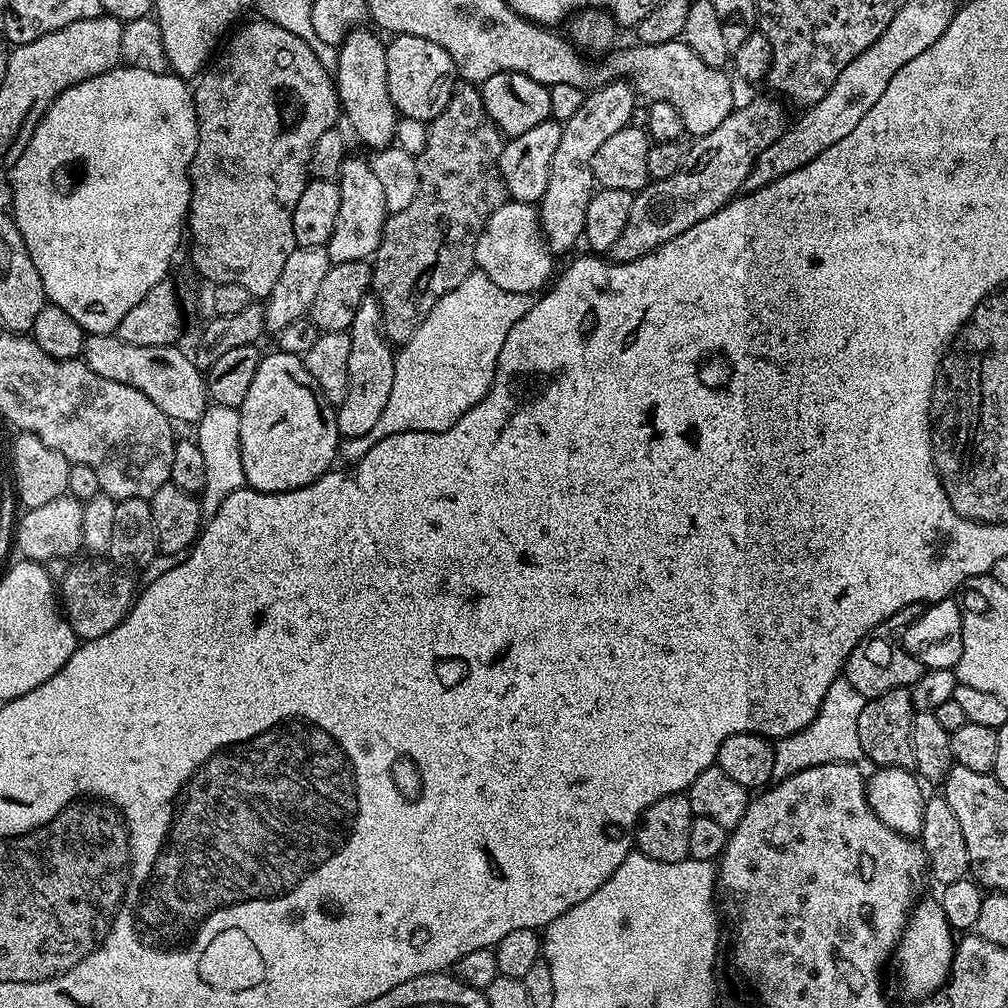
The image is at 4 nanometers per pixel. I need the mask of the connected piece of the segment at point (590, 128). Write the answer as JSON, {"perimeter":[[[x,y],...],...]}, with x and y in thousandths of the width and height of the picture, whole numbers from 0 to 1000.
{"perimeter":[[[606,79],[596,87],[588,87],[580,94],[577,106],[569,117],[559,120],[558,138],[550,149],[550,161],[546,161],[546,181],[542,181],[542,192],[534,200],[534,217],[541,242],[549,252],[563,250],[576,241],[581,224],[581,204],[589,189],[587,162],[597,141],[605,133],[624,126],[625,113],[633,103],[633,92],[624,80]]]}

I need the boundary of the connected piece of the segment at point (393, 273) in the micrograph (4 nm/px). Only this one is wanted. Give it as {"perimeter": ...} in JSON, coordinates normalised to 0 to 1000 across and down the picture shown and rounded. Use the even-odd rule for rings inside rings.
{"perimeter":[[[457,82],[449,91],[442,109],[435,113],[425,123],[423,149],[415,156],[415,190],[411,200],[403,208],[395,208],[386,213],[379,228],[379,240],[372,254],[368,255],[369,285],[379,308],[381,334],[390,342],[400,343],[419,323],[419,319],[431,308],[435,296],[438,296],[454,280],[462,276],[472,266],[472,245],[474,236],[490,208],[502,200],[500,182],[496,176],[496,154],[502,142],[496,126],[482,113],[476,96],[475,86],[467,82]]]}

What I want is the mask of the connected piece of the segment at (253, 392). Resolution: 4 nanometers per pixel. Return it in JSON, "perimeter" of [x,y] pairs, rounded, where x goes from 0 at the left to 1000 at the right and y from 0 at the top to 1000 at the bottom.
{"perimeter":[[[271,347],[267,353],[266,350],[259,352],[258,362],[255,369],[252,370],[252,379],[248,379],[248,387],[244,390],[244,399],[240,399],[240,403],[236,408],[238,410],[238,445],[240,446],[242,479],[251,488],[287,488],[288,486],[296,486],[300,482],[311,480],[316,472],[326,467],[332,461],[329,459],[332,458],[333,452],[335,456],[335,445],[338,443],[339,434],[333,422],[333,405],[326,401],[324,395],[319,391],[319,387],[308,375],[308,367],[304,367],[299,354],[277,347]]]}

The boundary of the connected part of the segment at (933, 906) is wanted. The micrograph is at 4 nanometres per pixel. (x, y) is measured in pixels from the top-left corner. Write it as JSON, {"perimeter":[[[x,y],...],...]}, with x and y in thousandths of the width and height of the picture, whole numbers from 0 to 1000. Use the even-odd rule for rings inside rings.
{"perimeter":[[[932,892],[916,893],[906,900],[887,945],[889,968],[893,971],[893,980],[901,987],[902,993],[916,992],[932,985],[939,977],[950,936],[946,922],[940,917],[938,907],[935,905]]]}

